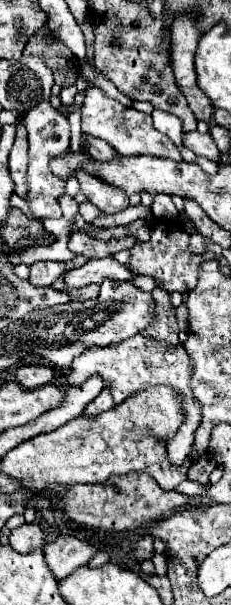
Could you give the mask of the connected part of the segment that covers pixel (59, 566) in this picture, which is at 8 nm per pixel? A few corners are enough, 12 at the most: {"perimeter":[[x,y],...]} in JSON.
{"perimeter":[[60,536],[44,546],[56,580],[88,564],[96,546]]}

